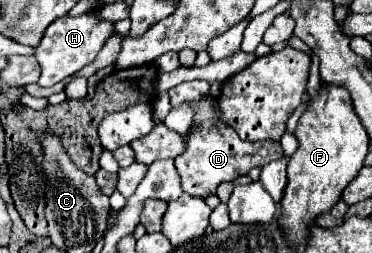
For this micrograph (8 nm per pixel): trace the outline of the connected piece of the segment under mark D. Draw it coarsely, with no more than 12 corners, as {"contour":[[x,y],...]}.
{"contour":[[206,81],[170,91],[172,107],[194,103],[182,189],[208,197],[224,181],[280,159],[274,141],[246,143],[214,121]]}

